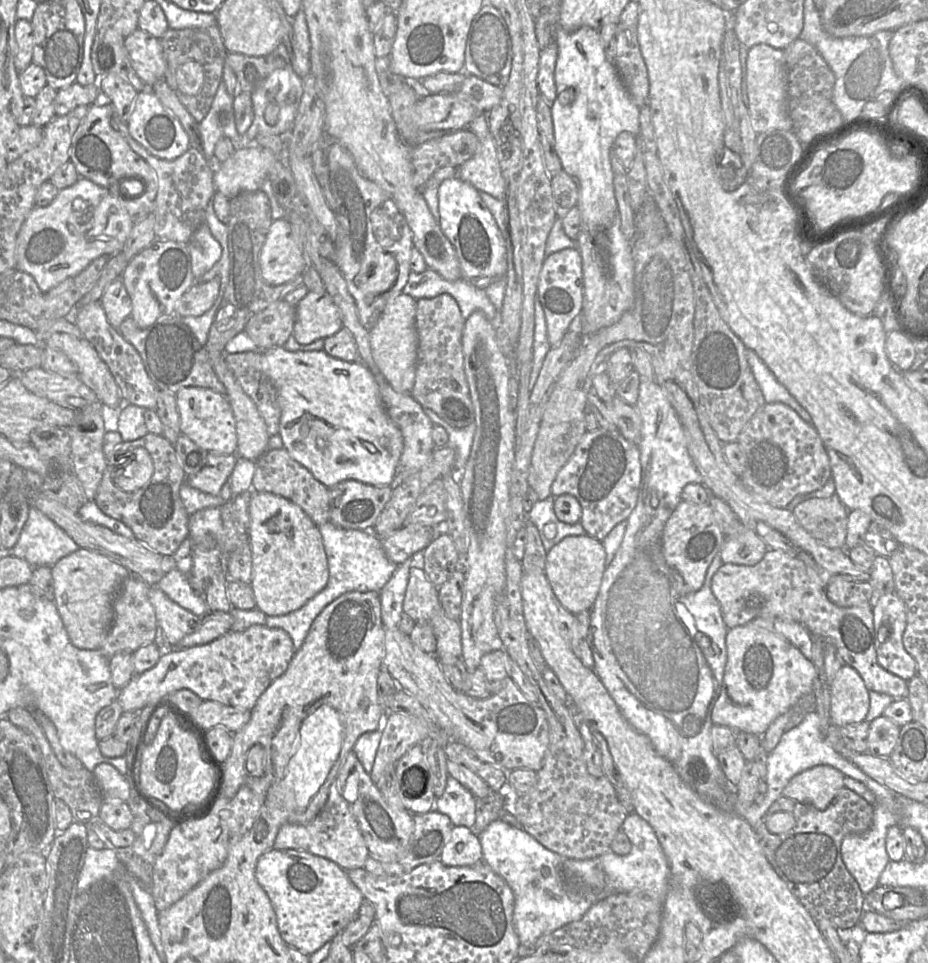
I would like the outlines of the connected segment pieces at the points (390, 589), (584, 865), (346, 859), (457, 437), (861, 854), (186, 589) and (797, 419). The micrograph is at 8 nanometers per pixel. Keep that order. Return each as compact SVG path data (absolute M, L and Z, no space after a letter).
M422 552L412 555L398 566L389 581L379 591L381 620L385 629L397 629L403 614L403 600L412 568L422 569Z
M629 813L620 831L631 842L630 853L619 856L612 851L587 860L575 860L560 856L541 845L535 838L518 826L511 826L502 820L492 822L479 835L482 860L511 887L514 899L513 923L520 945L533 943L540 936L579 920L589 908L610 893L628 892L646 895L663 901L670 881L668 859L659 840L648 822L636 813Z
M336 784L329 789L327 801L318 815L307 824L284 824L276 836L274 849L295 849L326 858L342 869L362 869L369 857L365 840L350 804L337 791Z
M427 408L424 409L424 411L434 423L434 425L439 425L447 431L449 436L448 445L455 451L456 461L454 468L462 469L470 454L470 449L475 432L475 425L470 424L469 426L464 428L457 428L447 423L433 410Z
M837 766L831 767L842 772L846 778L851 778L863 783L874 796L874 816L869 831L862 835L848 835L843 839L841 844L842 860L849 873L857 881L861 891L866 895L879 886L879 877L885 867L891 862L886 850L886 837L888 831L892 827L899 825L900 821L892 811L882 806L880 803L890 803L895 793L870 777L868 777L868 780L862 781L856 776L843 771Z
M178 569L166 573L156 586L182 608L199 617L210 612L204 597L192 588L187 575Z
M784 403L764 404L737 442L747 457L746 469L740 477L742 484L773 507L787 508L796 496L819 490L831 479L829 455L817 430Z

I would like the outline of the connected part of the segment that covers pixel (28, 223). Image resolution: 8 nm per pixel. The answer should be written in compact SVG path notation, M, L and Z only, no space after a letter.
M80 177L72 186L60 190L51 204L33 208L23 222L16 239L16 268L31 275L39 288L47 292L87 268L101 256L119 253L134 226L121 201L107 188Z

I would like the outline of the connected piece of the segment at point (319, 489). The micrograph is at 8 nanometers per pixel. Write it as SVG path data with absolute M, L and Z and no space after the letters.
M284 447L267 450L255 464L253 492L269 492L291 501L299 506L317 527L329 522L330 488L319 482L306 467L294 460Z

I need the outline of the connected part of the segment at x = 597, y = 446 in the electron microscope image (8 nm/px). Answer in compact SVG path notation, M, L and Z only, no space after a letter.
M597 428L587 432L573 454L560 469L551 486L551 496L574 496L580 503L582 514L579 523L587 535L602 541L620 522L626 521L635 508L642 482L639 445L625 439L617 429Z

